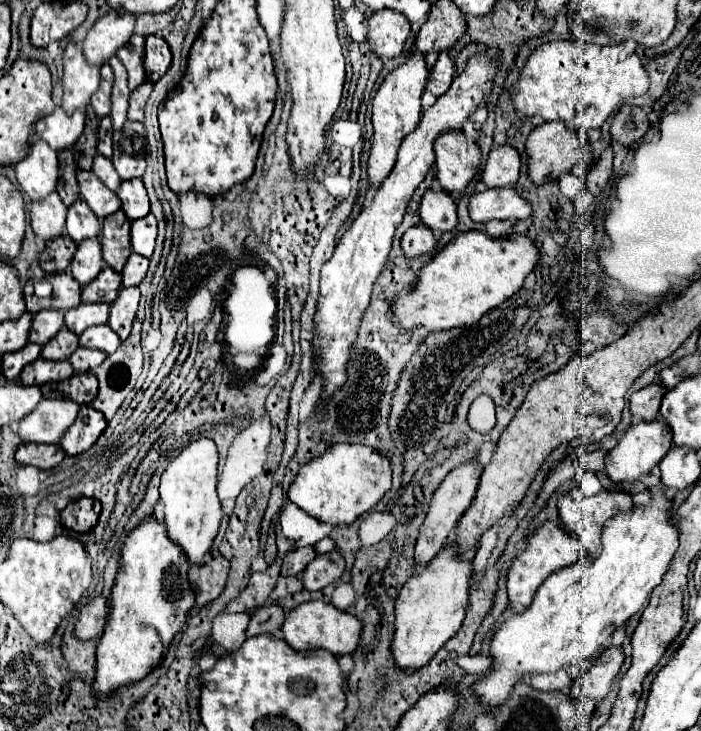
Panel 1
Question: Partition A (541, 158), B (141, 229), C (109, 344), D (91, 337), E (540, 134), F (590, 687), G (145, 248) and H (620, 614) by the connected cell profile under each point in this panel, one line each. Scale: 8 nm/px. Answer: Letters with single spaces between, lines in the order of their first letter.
A E
B G
C D
F
H

